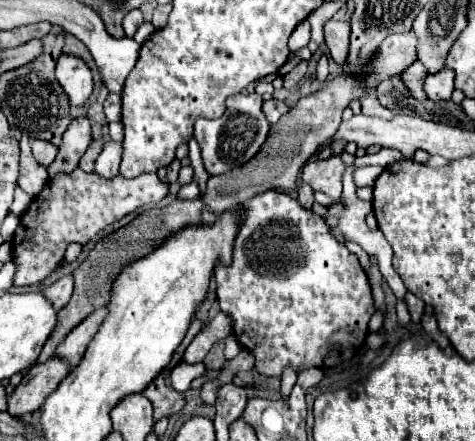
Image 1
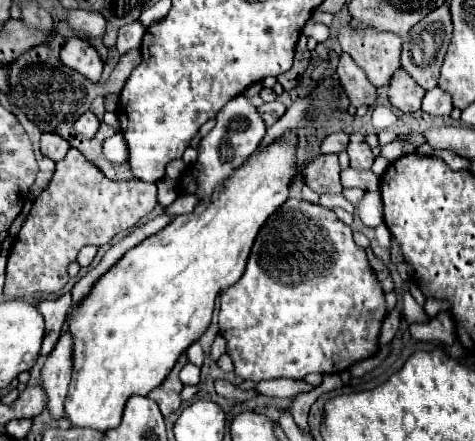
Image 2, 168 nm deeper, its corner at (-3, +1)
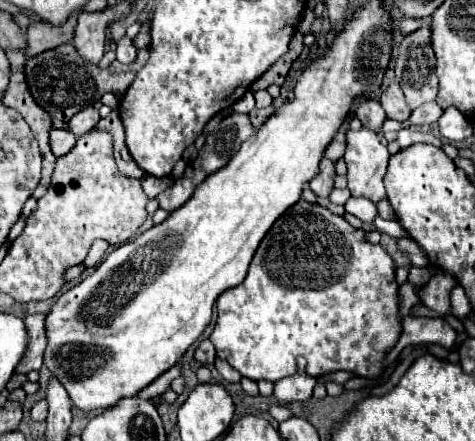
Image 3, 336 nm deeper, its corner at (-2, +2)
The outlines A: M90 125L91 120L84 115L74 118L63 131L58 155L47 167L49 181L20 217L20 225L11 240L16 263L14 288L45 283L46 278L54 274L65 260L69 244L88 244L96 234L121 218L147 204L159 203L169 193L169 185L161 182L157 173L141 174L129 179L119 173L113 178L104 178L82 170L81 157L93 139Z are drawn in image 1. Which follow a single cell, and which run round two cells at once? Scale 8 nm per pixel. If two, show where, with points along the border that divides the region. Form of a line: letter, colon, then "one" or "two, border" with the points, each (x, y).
A: two, border (79, 166), (72, 171), (60, 171), (49, 178)

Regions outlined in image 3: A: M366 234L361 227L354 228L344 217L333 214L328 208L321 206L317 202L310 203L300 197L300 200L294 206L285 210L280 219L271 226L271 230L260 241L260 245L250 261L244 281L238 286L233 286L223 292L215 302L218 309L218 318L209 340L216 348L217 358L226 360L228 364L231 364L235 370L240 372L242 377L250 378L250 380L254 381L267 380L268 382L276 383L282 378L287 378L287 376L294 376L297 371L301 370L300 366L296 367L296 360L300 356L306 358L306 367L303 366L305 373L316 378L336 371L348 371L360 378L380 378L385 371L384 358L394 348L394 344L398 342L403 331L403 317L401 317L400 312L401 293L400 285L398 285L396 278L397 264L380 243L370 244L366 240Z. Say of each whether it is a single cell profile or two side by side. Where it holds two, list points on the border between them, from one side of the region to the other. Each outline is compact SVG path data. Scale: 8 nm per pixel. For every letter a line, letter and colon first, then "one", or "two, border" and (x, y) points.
A: one

